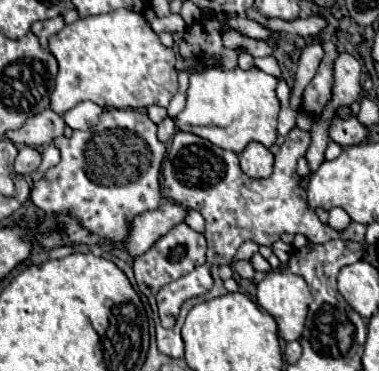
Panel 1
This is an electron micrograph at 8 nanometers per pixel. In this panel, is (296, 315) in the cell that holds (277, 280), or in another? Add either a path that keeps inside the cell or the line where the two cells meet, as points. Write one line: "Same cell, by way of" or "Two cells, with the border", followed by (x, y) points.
Same cell, by way of (287, 285)

